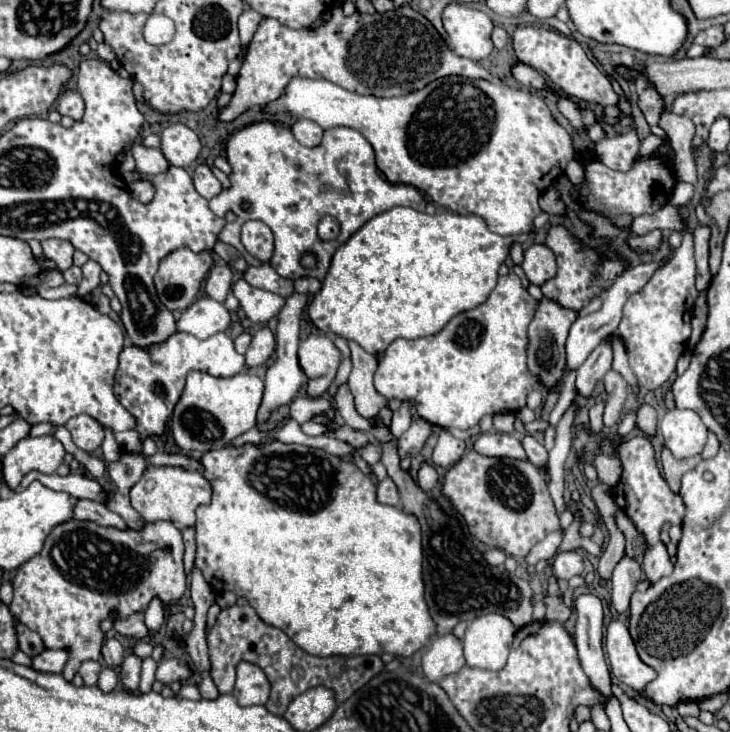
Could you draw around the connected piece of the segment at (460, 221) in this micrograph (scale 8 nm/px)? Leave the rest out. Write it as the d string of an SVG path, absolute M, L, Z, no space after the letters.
M391 208L371 218L345 244L341 244L331 260L321 290L307 306L309 320L323 334L337 334L357 342L365 352L381 356L395 338L421 338L437 334L455 314L479 306L497 284L497 270L509 254L511 242L519 236L493 234L479 216L461 216L453 212L425 214L413 208Z

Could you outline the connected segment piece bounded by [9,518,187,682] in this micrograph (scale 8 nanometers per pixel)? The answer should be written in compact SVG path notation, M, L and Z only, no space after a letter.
M71 518L71 520L61 522L59 526L55 526L55 528L49 532L49 536L45 538L43 550L41 550L35 558L31 558L29 562L25 562L21 568L17 568L17 574L15 574L15 578L13 578L13 592L15 592L15 596L13 596L13 602L11 602L9 610L11 610L11 614L13 614L21 624L25 624L27 628L35 630L35 632L43 638L43 642L45 642L47 648L67 648L67 650L69 650L69 660L67 660L61 676L63 676L67 682L73 682L73 676L77 674L81 662L85 662L85 660L95 660L95 642L101 642L101 640L103 640L103 632L101 632L99 624L101 624L105 618L109 618L111 612L117 612L117 618L129 618L129 616L135 614L135 612L145 612L147 606L149 606L149 602L151 602L153 598L159 598L163 606L171 606L171 604L177 604L177 602L181 600L181 596L185 594L185 588L187 588L187 574L185 574L185 570L183 570L183 540L181 540L181 532L179 532L171 522L159 520L159 522L147 522L147 524L143 524L141 530L133 530L133 528L119 530L119 528L113 528L113 526L107 526L107 528L105 528L105 526L99 526L99 524L95 524L95 522L83 522L83 520L73 520L73 518Z

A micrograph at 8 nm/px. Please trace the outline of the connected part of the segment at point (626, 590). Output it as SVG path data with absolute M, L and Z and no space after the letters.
M625 556L617 564L613 578L611 578L611 584L613 584L611 602L613 602L613 608L617 610L617 614L623 614L629 610L629 600L635 592L639 576L641 576L641 566L637 560L631 560Z

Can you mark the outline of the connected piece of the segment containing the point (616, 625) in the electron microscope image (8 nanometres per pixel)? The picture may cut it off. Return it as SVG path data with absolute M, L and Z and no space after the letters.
M611 620L607 624L605 644L607 644L607 656L609 656L609 664L613 668L613 676L619 682L641 692L645 688L645 684L655 678L655 670L645 666L639 660L639 656L635 652L635 644L629 636L627 624L623 624L619 620Z

